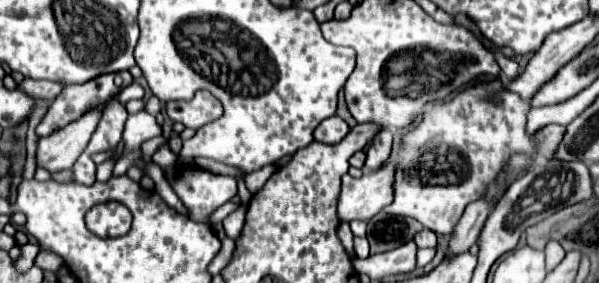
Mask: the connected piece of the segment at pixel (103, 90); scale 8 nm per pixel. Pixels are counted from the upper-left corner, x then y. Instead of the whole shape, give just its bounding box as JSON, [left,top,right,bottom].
[36,71,132,137]

